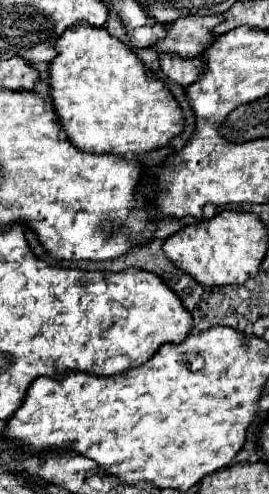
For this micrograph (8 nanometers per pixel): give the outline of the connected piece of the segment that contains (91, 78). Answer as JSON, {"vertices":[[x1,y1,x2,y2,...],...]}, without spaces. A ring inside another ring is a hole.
{"vertices":[[89,24,69,26,55,42,55,52,57,56,49,64,53,108,67,138,81,152,129,158,165,146,173,136,183,130,183,112,165,88,165,84,153,78,153,74,141,64,141,60,105,28,95,28]]}

